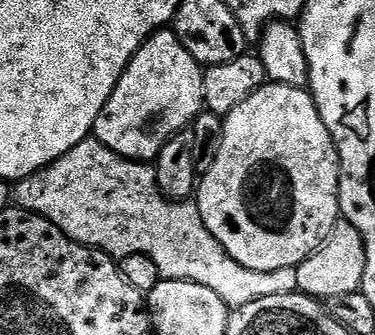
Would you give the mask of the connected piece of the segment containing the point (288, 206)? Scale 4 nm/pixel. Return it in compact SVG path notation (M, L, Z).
M266 84L258 91L254 91L248 99L242 99L242 103L238 103L238 107L234 107L234 111L230 111L228 116L223 118L223 123L222 143L218 147L218 155L212 166L199 178L198 188L194 194L194 204L200 209L200 214L210 235L214 235L214 239L218 239L218 243L222 243L224 250L242 267L250 267L250 271L266 271L267 273L295 269L323 243L326 235L330 235L334 223L341 220L342 217L338 151L330 131L326 131L326 123L322 123L322 115L318 115L318 107L314 103L311 92L307 88Z

